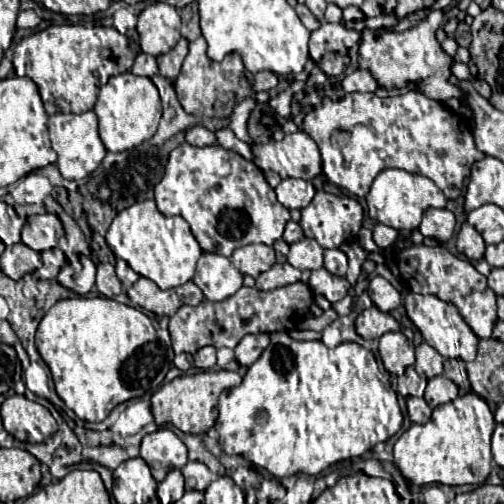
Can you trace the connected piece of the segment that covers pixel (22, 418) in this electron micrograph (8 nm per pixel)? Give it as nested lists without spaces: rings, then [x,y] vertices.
[[[12,395],[2,403],[2,421],[14,439],[26,443],[42,443],[58,429],[52,413],[24,395]]]

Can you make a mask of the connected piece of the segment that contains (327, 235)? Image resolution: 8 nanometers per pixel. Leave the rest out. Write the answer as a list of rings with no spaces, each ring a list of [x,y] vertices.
[[[316,191],[310,205],[302,209],[300,227],[306,237],[316,239],[324,249],[334,249],[334,247],[340,247],[344,241],[350,241],[358,235],[358,231],[362,227],[362,219],[364,219],[364,209],[356,199],[346,197],[346,195],[340,197],[334,193]]]

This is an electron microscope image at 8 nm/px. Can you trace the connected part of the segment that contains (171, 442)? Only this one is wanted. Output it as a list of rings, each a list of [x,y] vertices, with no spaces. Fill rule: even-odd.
[[[158,429],[142,439],[140,457],[150,465],[156,481],[162,481],[170,469],[180,469],[188,463],[186,445],[170,429]]]

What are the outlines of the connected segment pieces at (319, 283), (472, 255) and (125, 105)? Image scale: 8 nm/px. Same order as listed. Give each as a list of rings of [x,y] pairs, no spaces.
[[[324,267],[310,273],[308,285],[310,285],[310,289],[312,289],[314,293],[324,295],[330,303],[336,303],[336,301],[344,299],[344,297],[348,295],[348,289],[350,289],[350,283],[348,283],[344,277],[332,275],[332,273],[326,271]]]
[[[464,223],[460,227],[460,233],[456,237],[456,249],[466,255],[470,261],[478,261],[484,257],[484,249],[486,249],[486,243],[482,239],[482,235],[468,223]]]
[[[128,71],[110,77],[110,81],[100,89],[94,113],[100,121],[100,139],[104,147],[108,151],[126,151],[148,141],[156,133],[162,105],[156,85],[148,77],[138,77]]]

